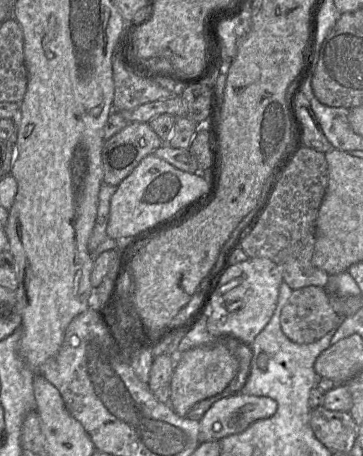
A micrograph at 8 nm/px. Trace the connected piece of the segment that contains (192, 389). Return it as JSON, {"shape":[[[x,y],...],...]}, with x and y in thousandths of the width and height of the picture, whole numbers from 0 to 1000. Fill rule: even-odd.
{"shape":[[[562,757],[490,774],[468,833],[466,888],[499,914],[543,882],[609,862],[658,807],[653,785],[614,757]]]}

